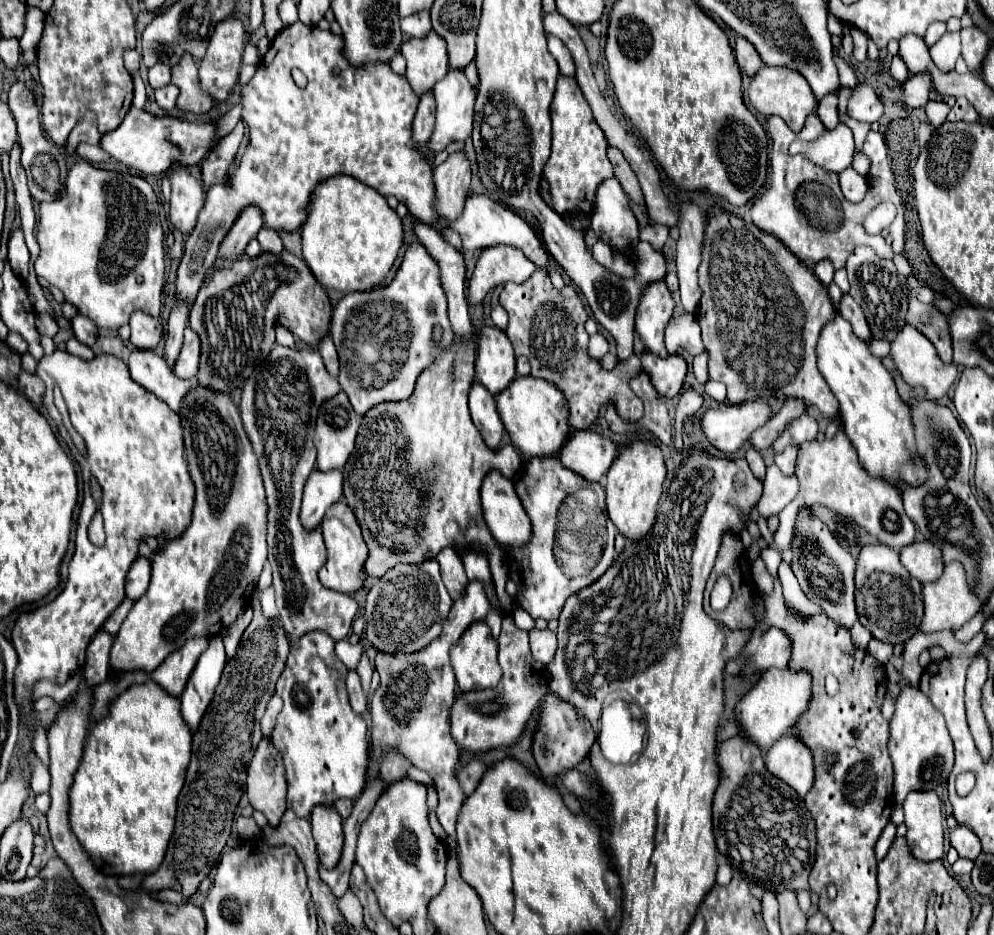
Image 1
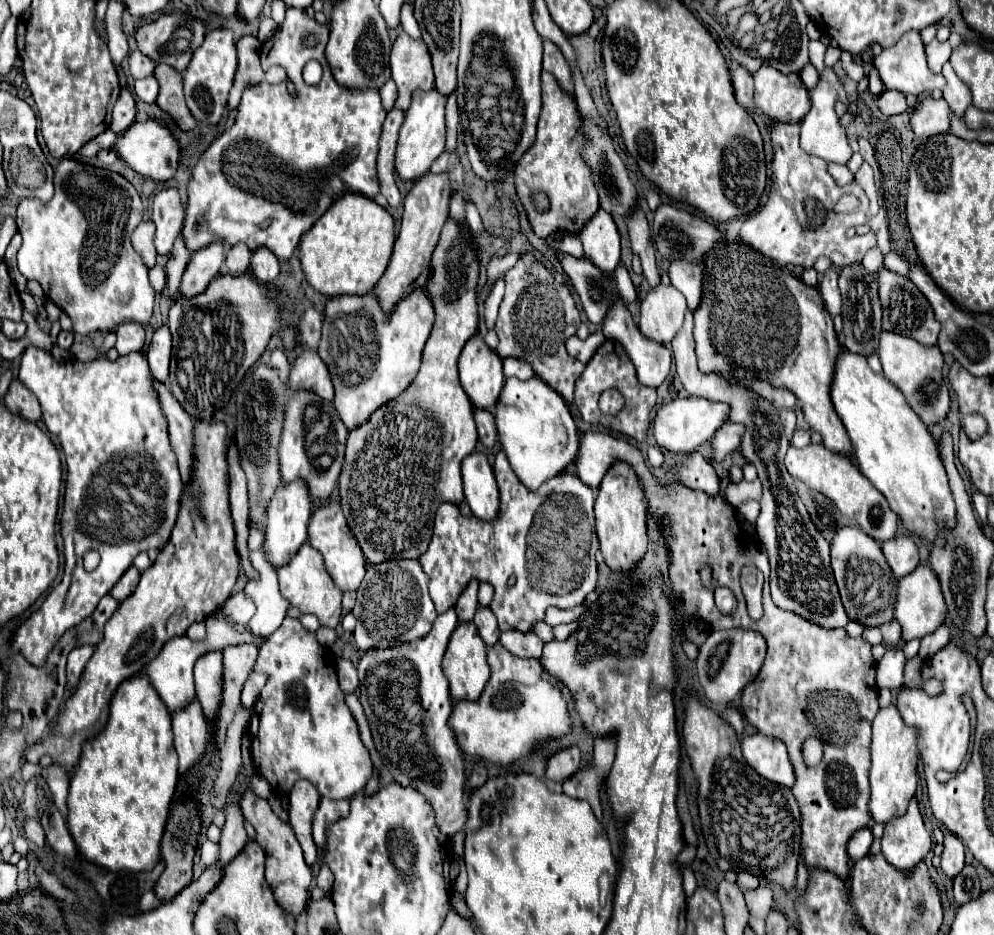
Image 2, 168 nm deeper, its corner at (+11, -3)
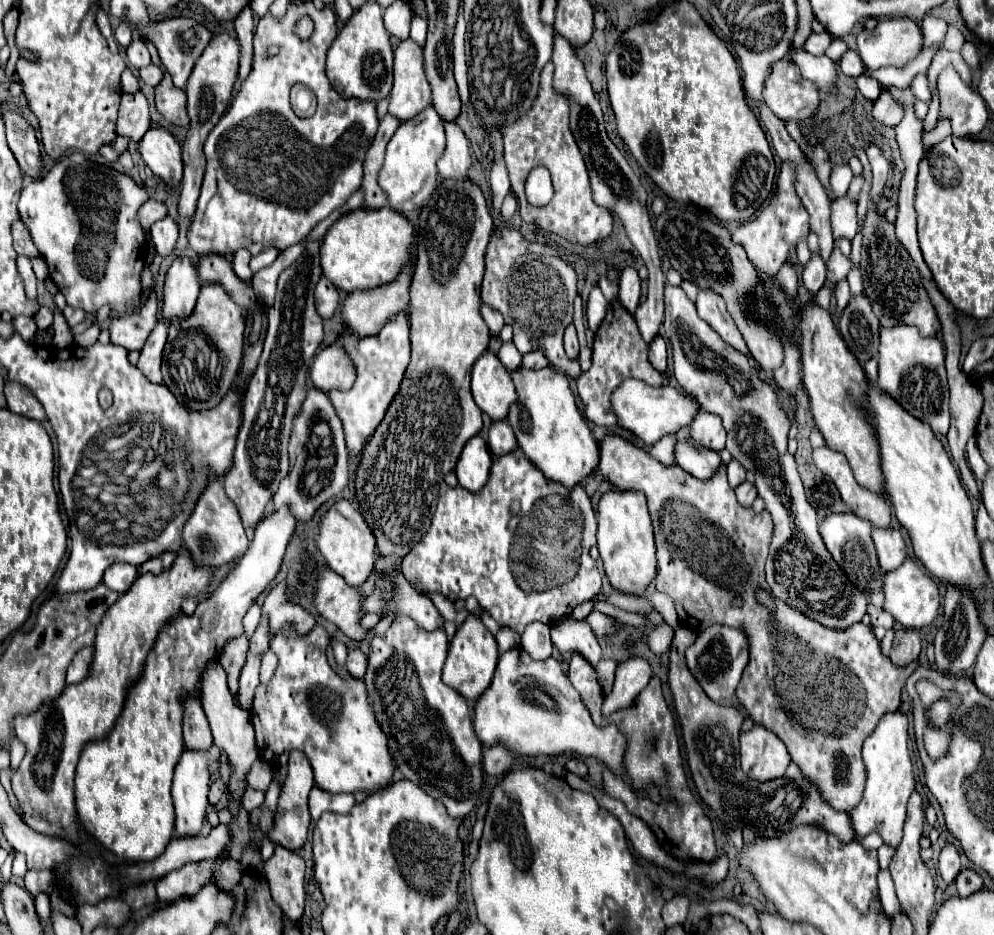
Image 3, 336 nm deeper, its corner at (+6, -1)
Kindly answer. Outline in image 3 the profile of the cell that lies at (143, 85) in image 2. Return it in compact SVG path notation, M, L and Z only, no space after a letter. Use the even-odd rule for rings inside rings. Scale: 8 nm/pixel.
M150 64L146 68L140 70L140 78L150 84L150 86L156 86L160 80L162 80L162 70L156 66L156 64Z

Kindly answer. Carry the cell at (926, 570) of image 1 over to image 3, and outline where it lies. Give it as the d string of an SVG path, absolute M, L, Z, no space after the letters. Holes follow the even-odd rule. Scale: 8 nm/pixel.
M874 528L872 540L878 554L878 564L884 572L896 570L906 560L906 544L896 528Z

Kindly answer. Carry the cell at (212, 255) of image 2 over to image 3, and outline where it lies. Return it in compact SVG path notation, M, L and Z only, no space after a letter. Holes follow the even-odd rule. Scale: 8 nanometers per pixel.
M178 258L166 272L164 296L162 296L162 318L188 318L194 310L200 292L200 280L196 266L188 258Z

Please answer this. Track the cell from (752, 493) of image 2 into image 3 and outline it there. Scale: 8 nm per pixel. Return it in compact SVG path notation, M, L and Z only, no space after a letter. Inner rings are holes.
M676 442L674 462L682 470L686 470L688 474L692 474L700 480L706 480L716 472L720 456L718 456L718 452L698 448L698 446L692 446L688 442Z

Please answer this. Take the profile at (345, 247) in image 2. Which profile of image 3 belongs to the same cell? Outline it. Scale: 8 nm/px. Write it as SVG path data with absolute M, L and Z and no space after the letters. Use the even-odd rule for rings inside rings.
M384 206L380 210L354 210L340 220L336 220L324 236L320 248L322 270L336 288L344 292L370 290L382 284L394 282L402 268L412 258L414 226L412 222Z

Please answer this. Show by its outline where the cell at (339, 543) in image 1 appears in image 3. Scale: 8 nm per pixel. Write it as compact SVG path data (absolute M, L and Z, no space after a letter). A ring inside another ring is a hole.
M338 500L330 506L330 510L320 522L316 544L326 564L334 568L334 572L338 572L354 588L362 586L368 580L368 576L374 572L374 562L376 562L374 534L370 532L368 524L362 520L362 514L356 510L356 506L348 500Z

